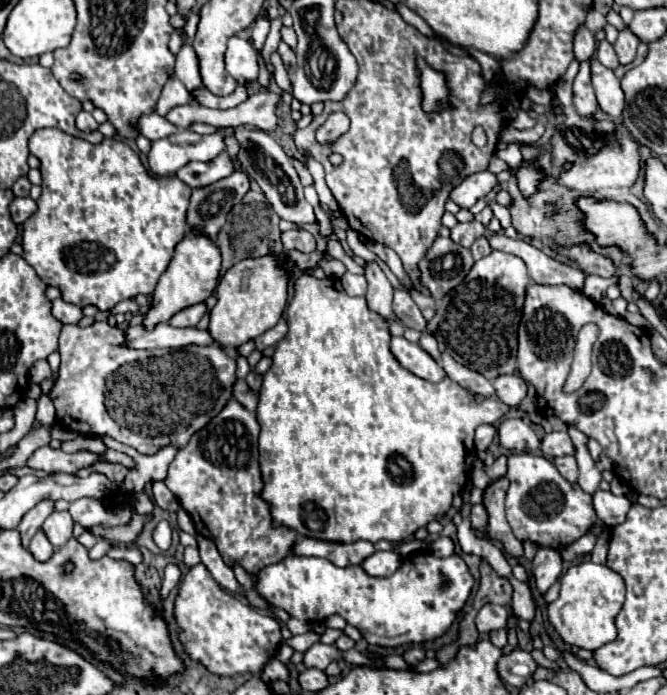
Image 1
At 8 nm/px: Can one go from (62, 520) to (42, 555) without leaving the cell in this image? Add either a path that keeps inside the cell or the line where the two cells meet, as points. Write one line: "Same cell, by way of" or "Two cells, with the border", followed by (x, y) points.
Two cells, with the border (41, 530), (46, 534), (48, 541), (50, 541), (50, 543), (52, 543), (52, 545), (56, 549)

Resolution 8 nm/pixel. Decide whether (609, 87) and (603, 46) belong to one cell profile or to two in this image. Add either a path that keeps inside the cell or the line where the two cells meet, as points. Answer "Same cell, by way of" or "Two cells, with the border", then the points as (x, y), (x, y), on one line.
Two cells, with the border (595, 56), (596, 59), (598, 59), (598, 61), (602, 63), (604, 67), (608, 67), (608, 69), (614, 70)

